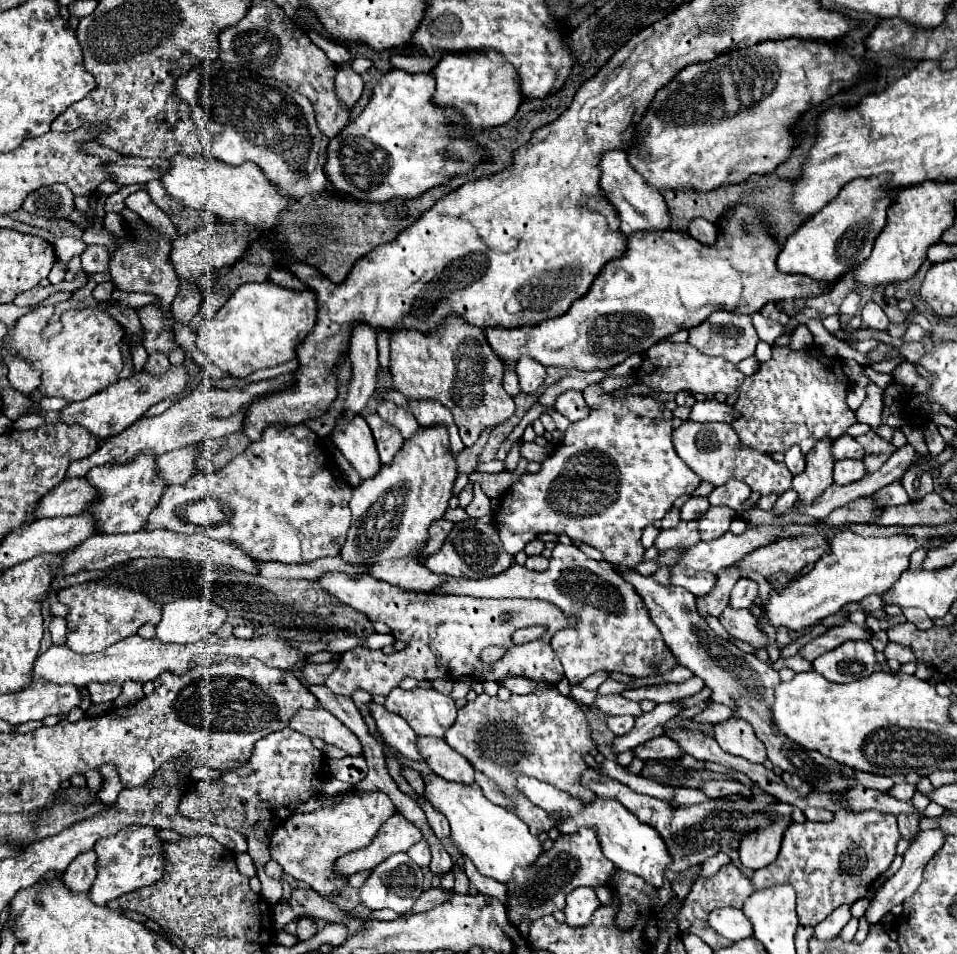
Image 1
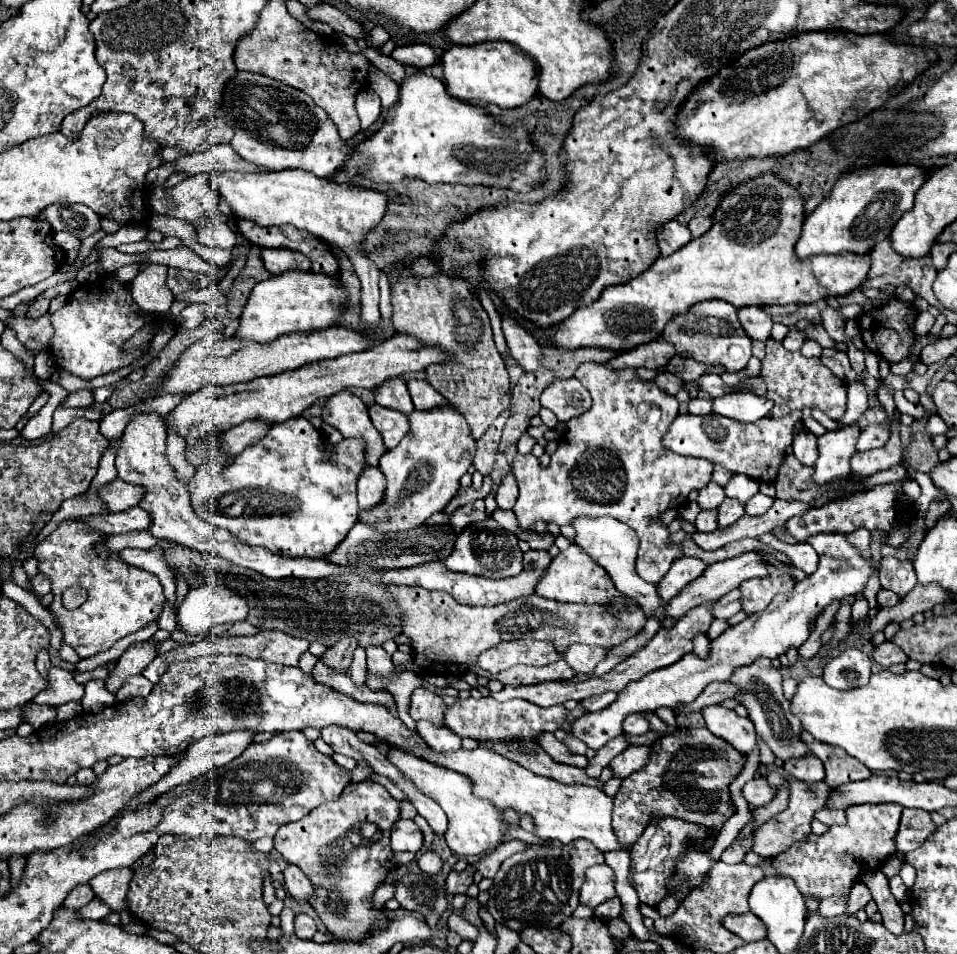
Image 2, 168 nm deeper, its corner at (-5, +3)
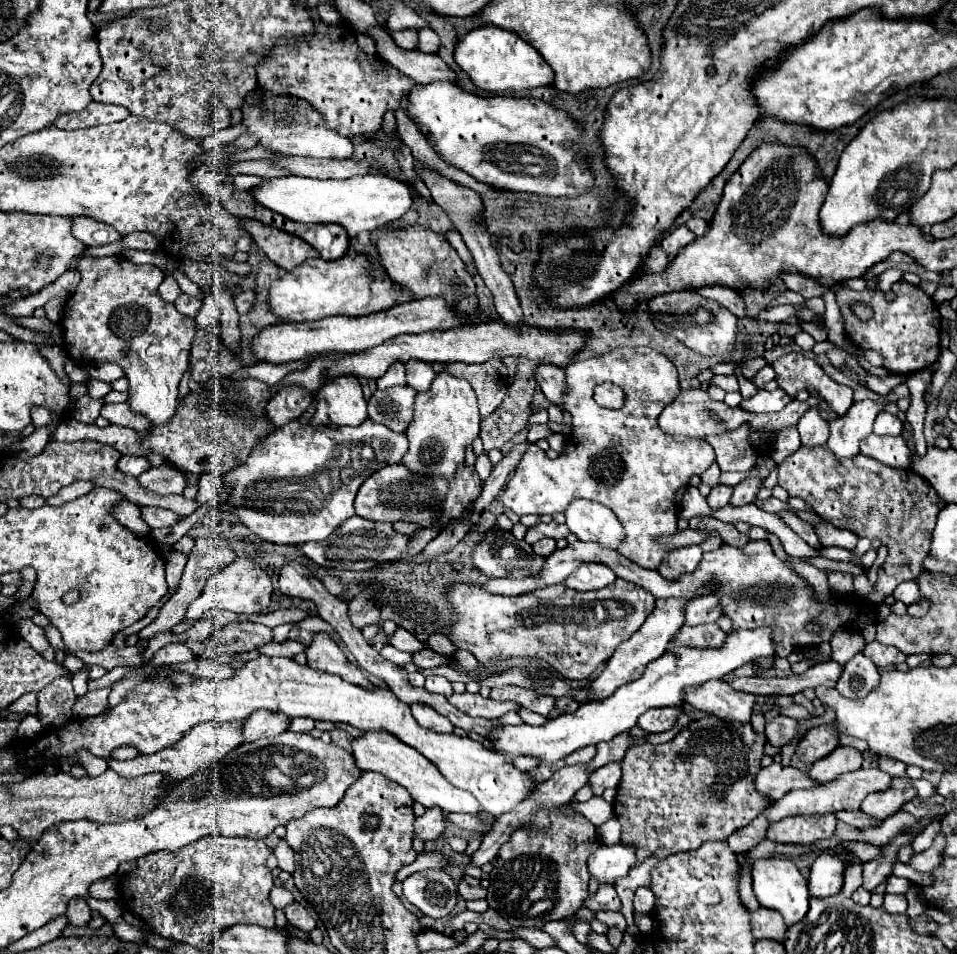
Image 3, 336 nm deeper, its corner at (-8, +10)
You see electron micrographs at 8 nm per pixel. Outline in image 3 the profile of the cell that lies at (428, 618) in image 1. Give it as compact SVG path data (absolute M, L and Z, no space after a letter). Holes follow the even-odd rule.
M625 579L599 591L573 591L561 583L533 593L503 597L471 585L451 585L443 593L453 605L453 623L441 627L457 649L471 651L485 667L511 657L539 659L567 679L587 679L601 663L609 661L615 647L627 641L649 617L655 597Z

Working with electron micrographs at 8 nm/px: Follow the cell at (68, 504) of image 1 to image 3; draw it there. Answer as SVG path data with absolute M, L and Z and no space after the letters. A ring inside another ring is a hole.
M161 465L155 469L147 469L137 477L139 485L151 493L159 495L171 495L171 493L183 493L185 489L185 479L181 471L177 471L171 465Z

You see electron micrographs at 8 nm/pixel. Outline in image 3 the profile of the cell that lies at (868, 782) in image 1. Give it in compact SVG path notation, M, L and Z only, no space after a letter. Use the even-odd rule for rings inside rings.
M779 715L771 723L765 725L765 737L777 749L791 743L797 735L799 735L799 721L791 719L791 717Z

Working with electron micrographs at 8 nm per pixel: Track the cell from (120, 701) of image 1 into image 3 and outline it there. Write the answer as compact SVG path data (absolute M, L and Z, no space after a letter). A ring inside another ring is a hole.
M286 623L273 629L273 642L283 643L288 640L288 634L296 623Z

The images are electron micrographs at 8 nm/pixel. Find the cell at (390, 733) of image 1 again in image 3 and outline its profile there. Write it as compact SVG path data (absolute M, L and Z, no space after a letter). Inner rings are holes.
M315 633L311 645L309 645L309 649L305 653L307 653L307 665L313 667L313 669L339 675L345 681L349 681L353 685L359 685L363 689L369 689L369 691L377 689L363 675L363 671L357 665L347 661L343 651L337 647L337 643L327 633Z

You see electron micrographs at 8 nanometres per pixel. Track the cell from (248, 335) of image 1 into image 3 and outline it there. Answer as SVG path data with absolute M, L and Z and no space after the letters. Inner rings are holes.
M347 253L341 259L325 261L325 259L307 259L303 265L283 273L271 283L269 289L269 309L275 317L285 323L299 321L317 321L332 315L357 317L385 311L395 303L403 303L405 297L393 289L389 277L373 279L369 275L371 263L357 253Z

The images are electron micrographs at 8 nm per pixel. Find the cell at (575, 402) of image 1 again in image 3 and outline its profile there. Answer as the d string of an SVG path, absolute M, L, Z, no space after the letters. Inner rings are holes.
M539 365L539 369L535 371L535 377L541 385L541 391L545 393L545 397L563 409L563 399L567 395L567 381L565 381L565 373L561 367L557 365Z

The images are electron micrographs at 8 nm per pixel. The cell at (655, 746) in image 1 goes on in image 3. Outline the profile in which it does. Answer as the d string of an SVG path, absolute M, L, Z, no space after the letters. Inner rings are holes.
M611 761L593 773L589 785L593 787L595 795L601 795L607 787L617 787L619 781L621 781L621 761Z

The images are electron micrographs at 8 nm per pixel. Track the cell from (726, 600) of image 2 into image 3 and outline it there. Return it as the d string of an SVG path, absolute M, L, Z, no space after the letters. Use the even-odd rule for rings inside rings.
M701 595L689 601L689 609L685 609L685 623L687 625L699 625L699 623L715 623L723 615L721 599L711 595Z

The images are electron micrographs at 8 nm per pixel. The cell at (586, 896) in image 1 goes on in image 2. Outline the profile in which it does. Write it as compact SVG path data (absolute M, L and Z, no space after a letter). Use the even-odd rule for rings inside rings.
M596 864L586 870L586 880L580 890L580 904L596 908L598 904L616 896L614 870L608 864Z

